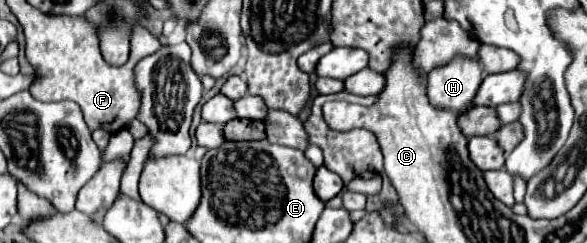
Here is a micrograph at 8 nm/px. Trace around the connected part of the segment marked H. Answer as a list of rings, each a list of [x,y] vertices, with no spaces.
[[[457,58],[441,70],[433,70],[427,82],[427,96],[435,108],[453,110],[457,116],[473,108],[475,94],[481,86],[481,66],[469,58]]]

